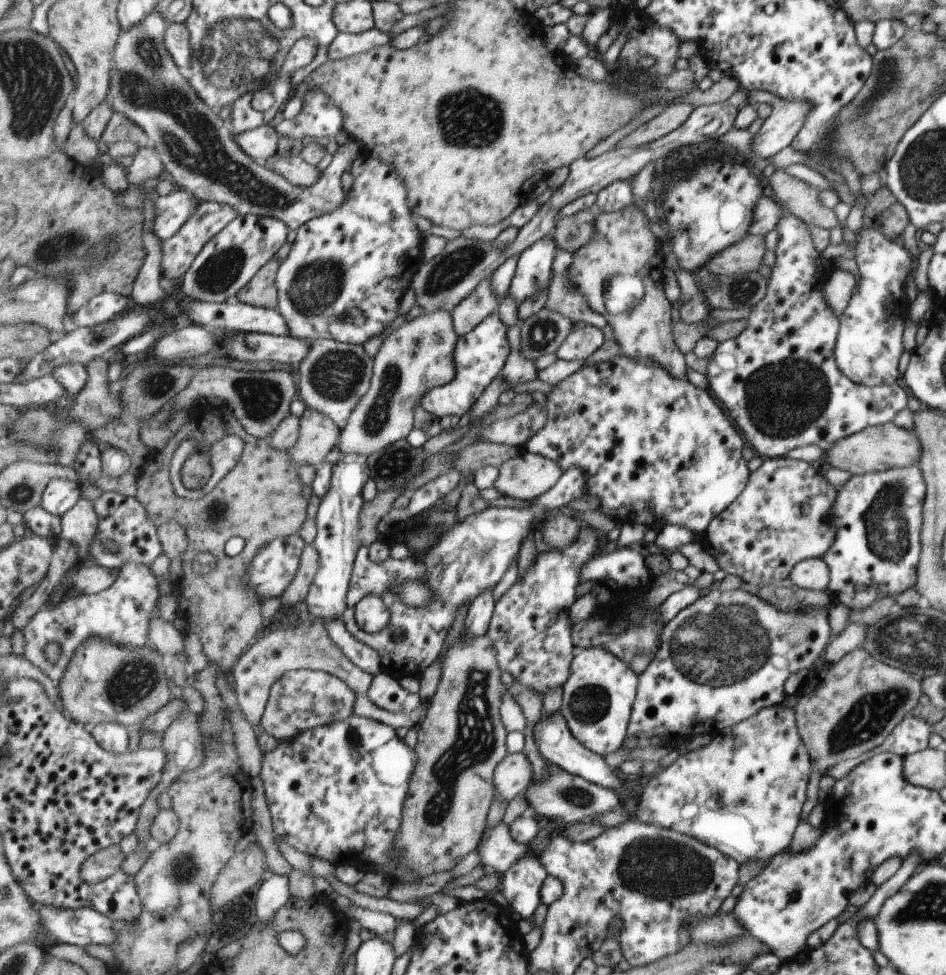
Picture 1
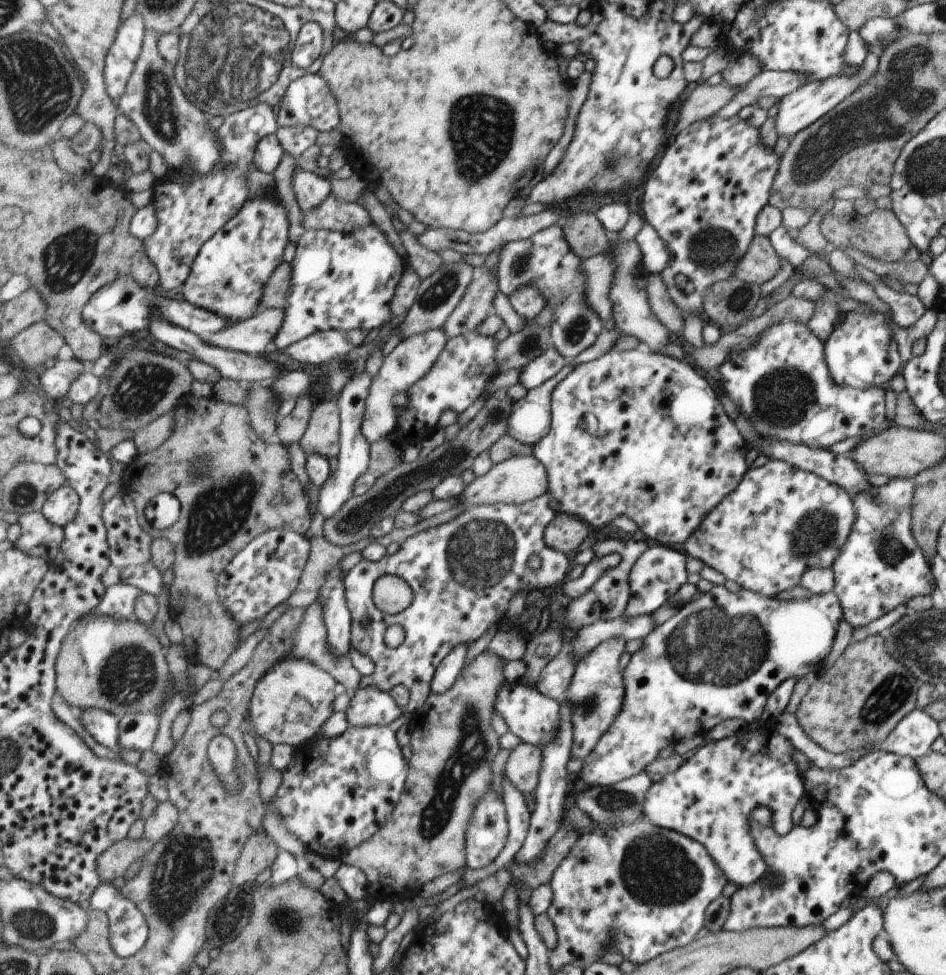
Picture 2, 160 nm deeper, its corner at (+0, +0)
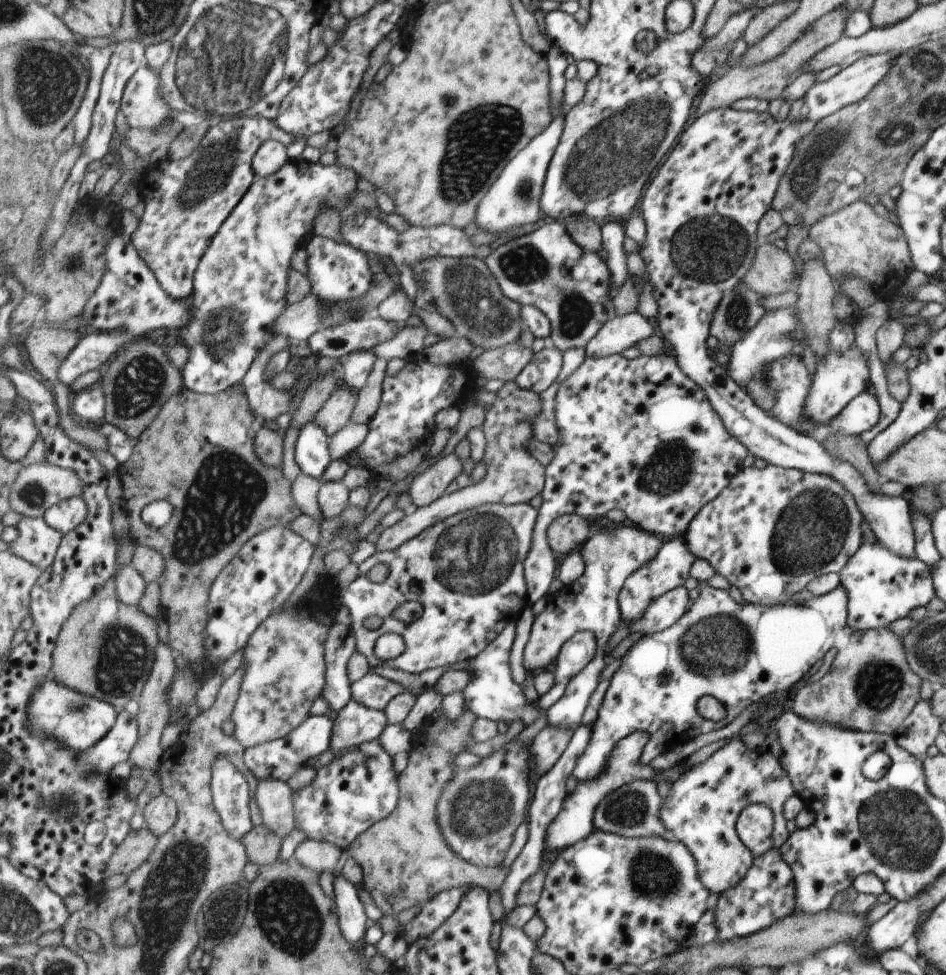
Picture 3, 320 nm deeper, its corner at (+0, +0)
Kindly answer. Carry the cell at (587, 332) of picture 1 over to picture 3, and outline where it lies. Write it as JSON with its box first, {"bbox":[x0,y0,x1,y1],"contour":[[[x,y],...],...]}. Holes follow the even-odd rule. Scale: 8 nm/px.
{"bbox":[485,222,612,353],"contour":[[[545,222],[528,235],[498,246],[485,261],[507,297],[523,306],[536,306],[550,318],[552,333],[549,342],[563,353],[571,349],[585,349],[609,320],[607,304],[612,299],[610,267],[601,254],[581,248],[561,222]]]}

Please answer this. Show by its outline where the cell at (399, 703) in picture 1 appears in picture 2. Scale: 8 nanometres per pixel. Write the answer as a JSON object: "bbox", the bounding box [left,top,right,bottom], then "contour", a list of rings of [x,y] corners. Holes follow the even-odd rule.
{"bbox":[345,687,406,727],"contour":[[[367,687],[352,694],[345,714],[351,727],[382,727],[395,722],[406,711],[391,693]]]}

